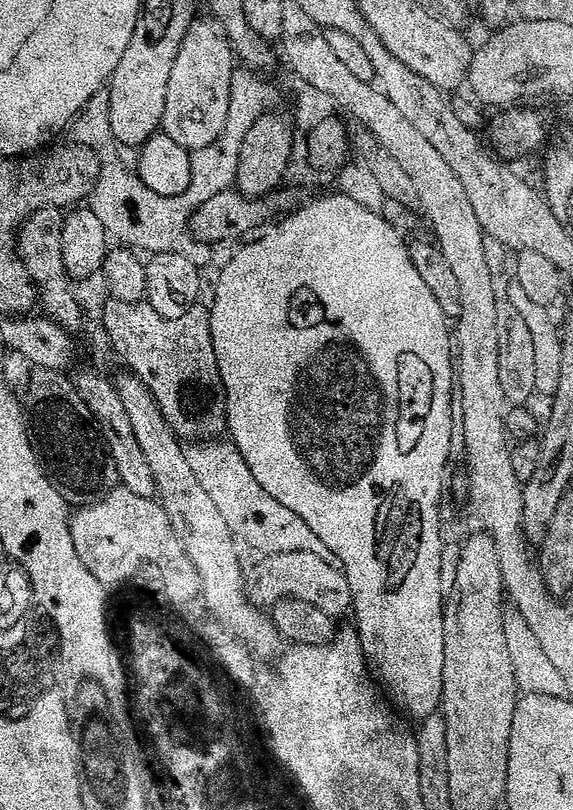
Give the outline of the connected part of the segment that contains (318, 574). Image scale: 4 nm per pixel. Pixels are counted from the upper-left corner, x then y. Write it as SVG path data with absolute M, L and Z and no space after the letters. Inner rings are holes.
M302 551L267 557L260 563L258 588L266 599L272 600L271 603L298 600L316 606L318 610L333 618L338 618L338 615L351 609L352 591L348 577L339 567L334 568L333 563Z

